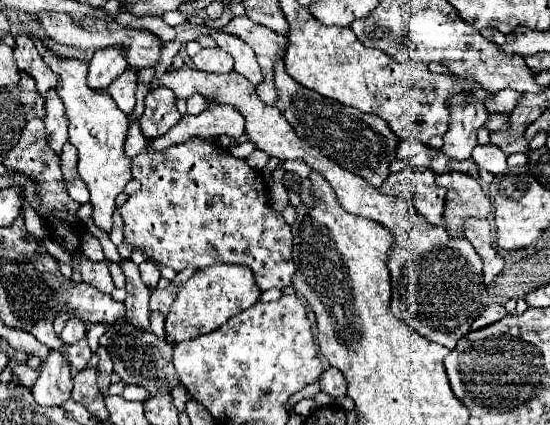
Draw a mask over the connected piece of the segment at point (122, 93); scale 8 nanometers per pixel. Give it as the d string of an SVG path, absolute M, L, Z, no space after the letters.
M127 67L125 73L121 73L121 77L117 77L117 81L113 81L109 85L109 95L115 99L117 107L129 115L135 109L135 89L137 89L137 75L139 69Z

